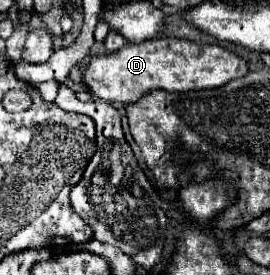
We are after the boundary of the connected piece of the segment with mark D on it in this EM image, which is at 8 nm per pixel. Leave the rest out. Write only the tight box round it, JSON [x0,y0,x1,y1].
[83,38,249,102]

